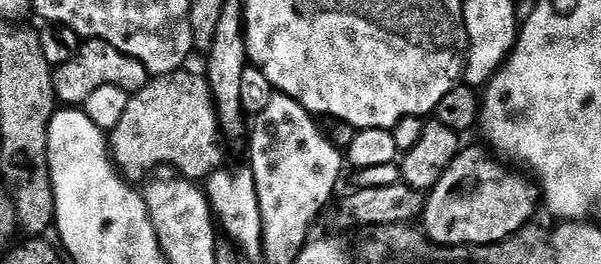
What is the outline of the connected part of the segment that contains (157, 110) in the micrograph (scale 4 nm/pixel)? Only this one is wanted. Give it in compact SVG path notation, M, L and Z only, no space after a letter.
M190 70L175 72L171 76L158 76L150 79L147 87L132 93L129 105L119 122L111 130L111 155L114 164L130 182L144 181L160 164L170 164L178 168L186 180L205 182L213 172L223 168L225 148L221 145L221 117L217 115L217 105L213 101L213 91L204 75L196 76Z

